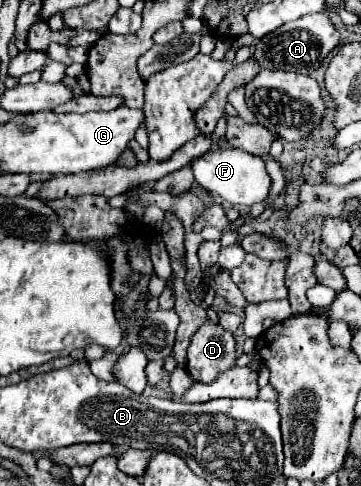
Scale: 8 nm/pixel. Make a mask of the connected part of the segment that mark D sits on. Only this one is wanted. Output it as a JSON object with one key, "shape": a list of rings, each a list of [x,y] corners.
{"shape":[[[207,319],[191,337],[187,349],[187,373],[199,381],[213,381],[221,371],[235,367],[235,339],[231,331]]]}

